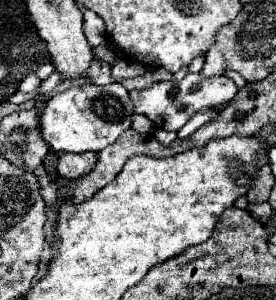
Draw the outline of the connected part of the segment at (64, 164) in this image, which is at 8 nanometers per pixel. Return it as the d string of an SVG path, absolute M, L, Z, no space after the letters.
M60 153L60 159L58 159L58 173L64 177L64 179L78 179L86 173L90 173L96 165L96 159L98 155L96 153Z

